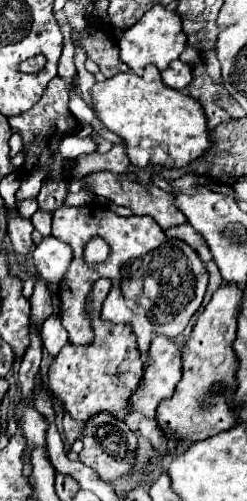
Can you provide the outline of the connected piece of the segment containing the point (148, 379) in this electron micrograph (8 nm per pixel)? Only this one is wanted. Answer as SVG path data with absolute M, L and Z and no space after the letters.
M156 335L152 339L150 349L148 349L150 363L144 365L142 383L138 385L138 389L128 399L128 409L132 413L140 413L142 417L148 417L148 419L156 417L156 409L158 409L160 401L170 399L170 395L174 393L174 389L182 377L182 355L184 355L184 347L180 347L172 339L166 339L166 335Z

